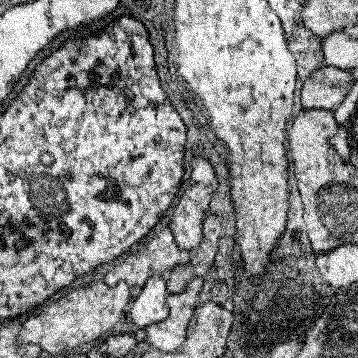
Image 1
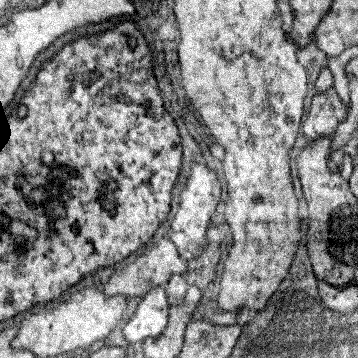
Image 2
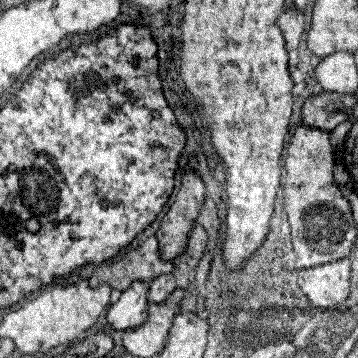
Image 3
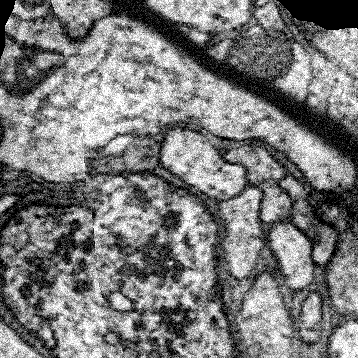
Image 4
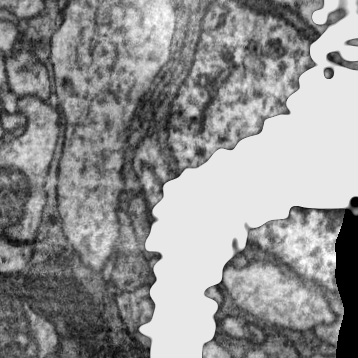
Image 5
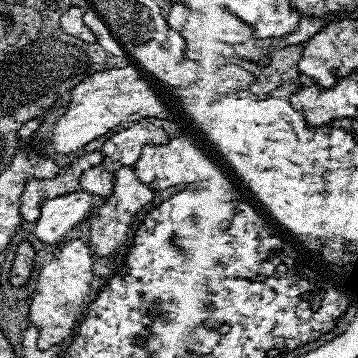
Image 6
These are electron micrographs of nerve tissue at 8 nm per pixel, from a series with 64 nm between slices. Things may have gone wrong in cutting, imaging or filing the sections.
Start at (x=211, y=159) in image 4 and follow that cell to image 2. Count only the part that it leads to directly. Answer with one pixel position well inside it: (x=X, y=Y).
(x=201, y=199)

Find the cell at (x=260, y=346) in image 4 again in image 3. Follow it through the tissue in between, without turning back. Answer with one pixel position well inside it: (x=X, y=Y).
(x=64, y=313)

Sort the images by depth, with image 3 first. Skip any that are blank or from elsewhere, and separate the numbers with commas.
3, 1, 5, 2, 6, 4

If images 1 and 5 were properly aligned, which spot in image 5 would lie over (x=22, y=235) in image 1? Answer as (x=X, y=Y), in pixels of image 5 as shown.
(x=327, y=216)

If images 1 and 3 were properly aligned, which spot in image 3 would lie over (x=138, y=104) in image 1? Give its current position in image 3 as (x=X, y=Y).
(x=135, y=108)

